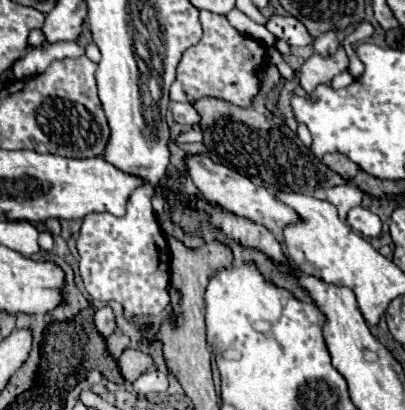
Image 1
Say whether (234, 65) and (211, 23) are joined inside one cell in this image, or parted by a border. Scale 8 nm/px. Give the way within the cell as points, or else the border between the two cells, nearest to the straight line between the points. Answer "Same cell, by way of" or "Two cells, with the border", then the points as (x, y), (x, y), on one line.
Same cell, by way of (232, 60), (214, 35)

